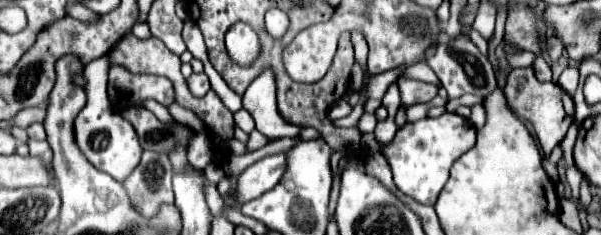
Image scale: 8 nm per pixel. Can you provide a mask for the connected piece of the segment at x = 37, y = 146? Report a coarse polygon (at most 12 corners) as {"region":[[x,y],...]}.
{"region":[[29,139],[29,155],[41,157],[51,165],[47,141]]}

